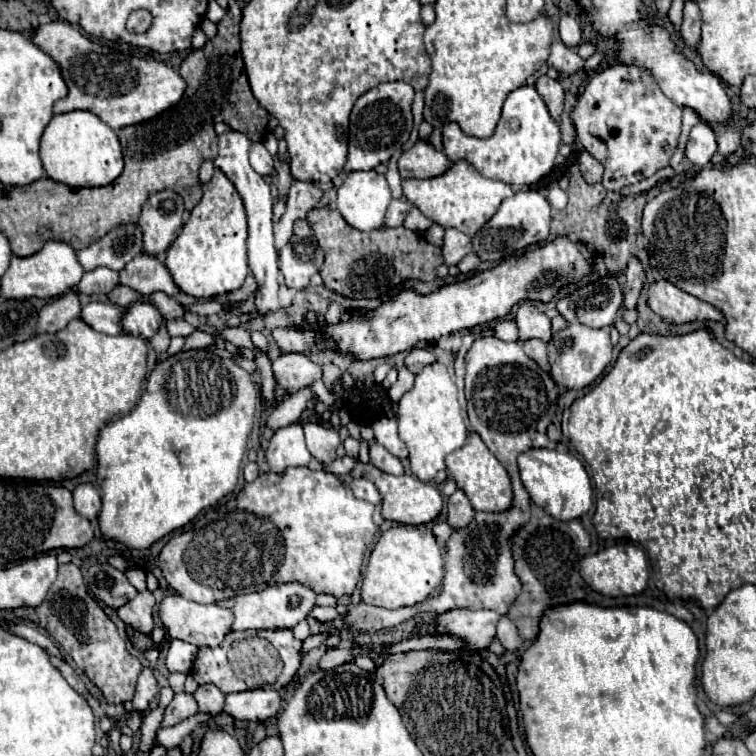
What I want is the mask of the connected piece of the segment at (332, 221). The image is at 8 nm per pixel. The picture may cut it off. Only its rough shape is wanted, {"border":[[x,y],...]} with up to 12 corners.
{"border":[[331,208],[307,222],[325,288],[383,298],[431,282],[439,246],[403,226],[359,232]]}

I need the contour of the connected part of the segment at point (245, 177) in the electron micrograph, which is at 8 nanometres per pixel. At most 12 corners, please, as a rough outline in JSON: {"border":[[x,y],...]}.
{"border":[[241,132],[219,136],[219,168],[243,198],[255,308],[279,310],[273,196]]}

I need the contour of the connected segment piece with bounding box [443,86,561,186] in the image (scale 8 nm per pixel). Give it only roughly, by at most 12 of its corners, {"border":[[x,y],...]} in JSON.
{"border":[[535,86],[507,96],[491,138],[443,128],[451,162],[535,184],[555,166],[559,124]]}

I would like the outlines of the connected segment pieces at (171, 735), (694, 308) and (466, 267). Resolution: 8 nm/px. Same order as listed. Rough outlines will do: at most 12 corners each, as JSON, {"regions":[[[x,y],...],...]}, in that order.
{"regions":[[[209,714],[191,716],[177,726],[159,728],[155,738],[165,750],[179,748]],[[667,280],[647,304],[665,324],[723,320],[717,308]],[[467,254],[457,266],[461,274],[471,274],[479,268],[481,260]]]}

